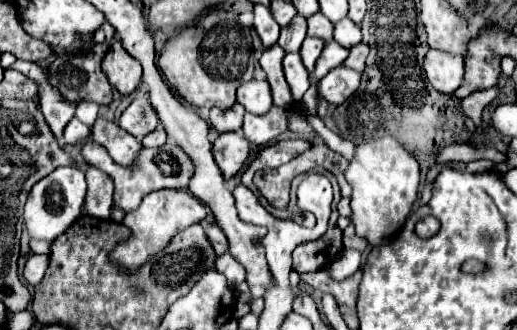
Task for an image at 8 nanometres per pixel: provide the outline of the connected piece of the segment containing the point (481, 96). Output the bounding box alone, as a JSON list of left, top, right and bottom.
[459,86,497,124]

